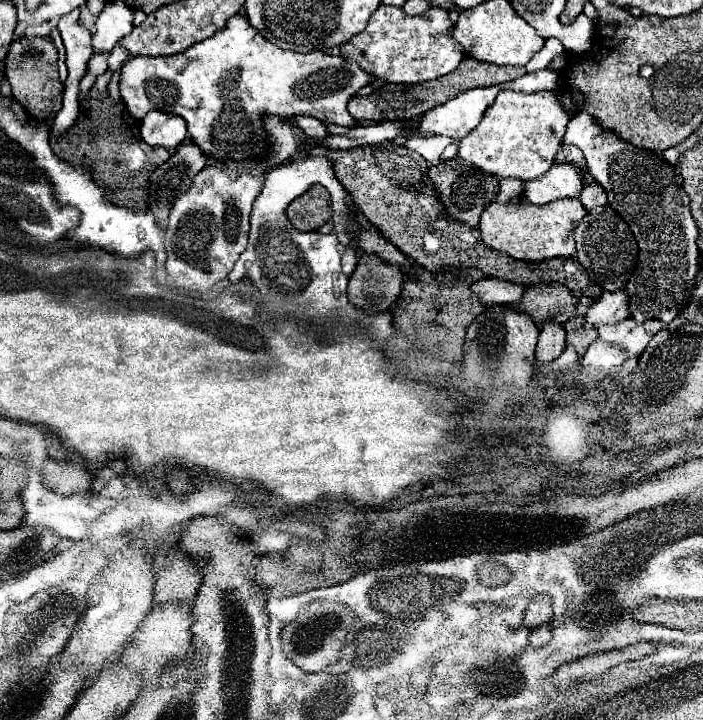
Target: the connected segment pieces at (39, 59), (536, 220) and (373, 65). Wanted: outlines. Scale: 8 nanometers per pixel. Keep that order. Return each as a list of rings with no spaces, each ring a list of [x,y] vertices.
[[[18,38],[14,42],[30,42],[30,52],[28,44],[24,44],[22,48],[10,48],[6,54],[4,74],[12,86],[12,98],[18,104],[22,104],[22,108],[28,112],[32,120],[50,124],[62,106],[62,92],[64,92],[56,68],[58,52],[50,38]]]
[[[518,196],[518,200],[510,200],[506,204],[490,204],[480,218],[480,236],[482,242],[498,252],[504,252],[516,260],[526,262],[542,262],[558,257],[573,257],[576,253],[574,241],[574,228],[586,210],[576,198],[562,198],[538,206]]]
[[[382,4],[372,16],[368,26],[352,40],[340,46],[342,56],[360,64],[362,70],[386,82],[418,84],[440,78],[458,68],[464,58],[464,48],[452,36],[454,24],[444,8],[430,8],[420,16],[408,16],[402,8]]]

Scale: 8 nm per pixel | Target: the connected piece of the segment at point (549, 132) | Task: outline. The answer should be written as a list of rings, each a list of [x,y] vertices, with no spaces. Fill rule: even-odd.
[[[506,88],[496,96],[494,104],[486,108],[480,124],[458,142],[458,158],[496,178],[518,178],[524,182],[534,180],[554,164],[554,156],[562,144],[566,124],[569,121],[570,114],[560,105],[555,92],[542,90],[534,94],[524,94],[524,92]]]

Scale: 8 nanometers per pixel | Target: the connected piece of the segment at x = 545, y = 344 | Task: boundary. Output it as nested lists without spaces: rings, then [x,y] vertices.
[[[544,324],[538,346],[536,346],[536,360],[538,364],[548,364],[556,360],[566,348],[566,330],[560,324]]]

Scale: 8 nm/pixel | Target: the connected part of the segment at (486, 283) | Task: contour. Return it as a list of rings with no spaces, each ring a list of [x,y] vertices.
[[[482,278],[478,282],[474,282],[472,292],[478,294],[480,302],[484,306],[494,306],[494,304],[508,304],[508,300],[514,300],[520,296],[520,292],[524,292],[526,288],[520,284],[510,284],[506,280],[494,280],[494,278]]]

